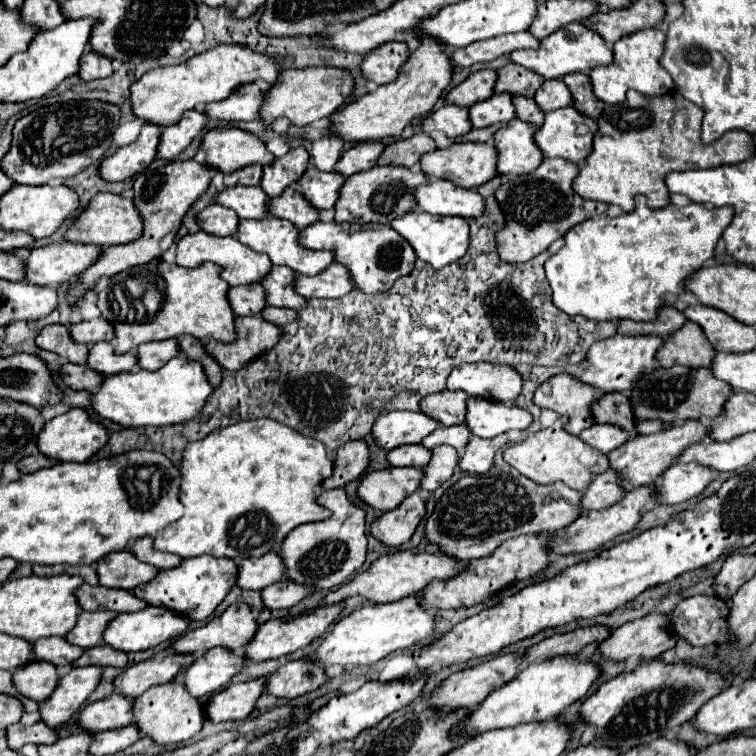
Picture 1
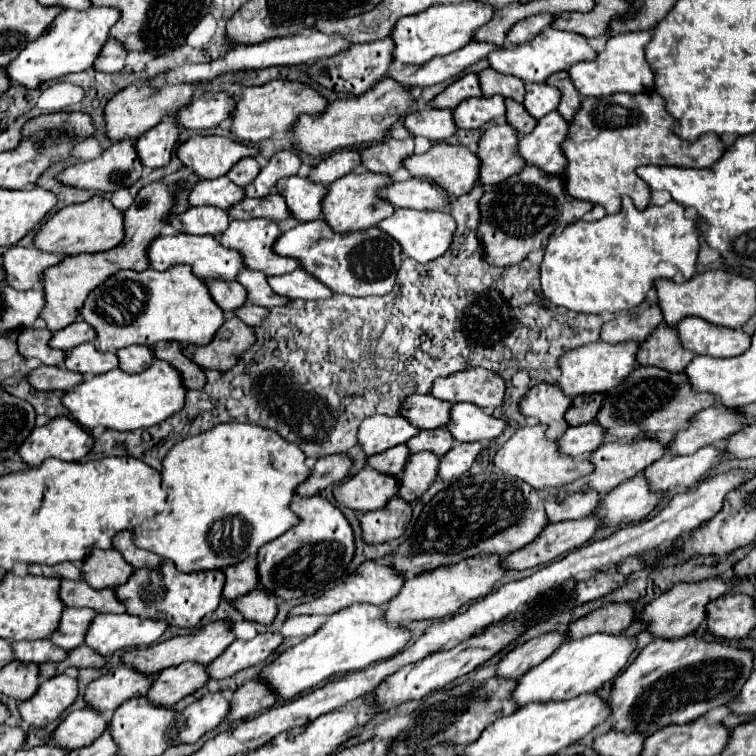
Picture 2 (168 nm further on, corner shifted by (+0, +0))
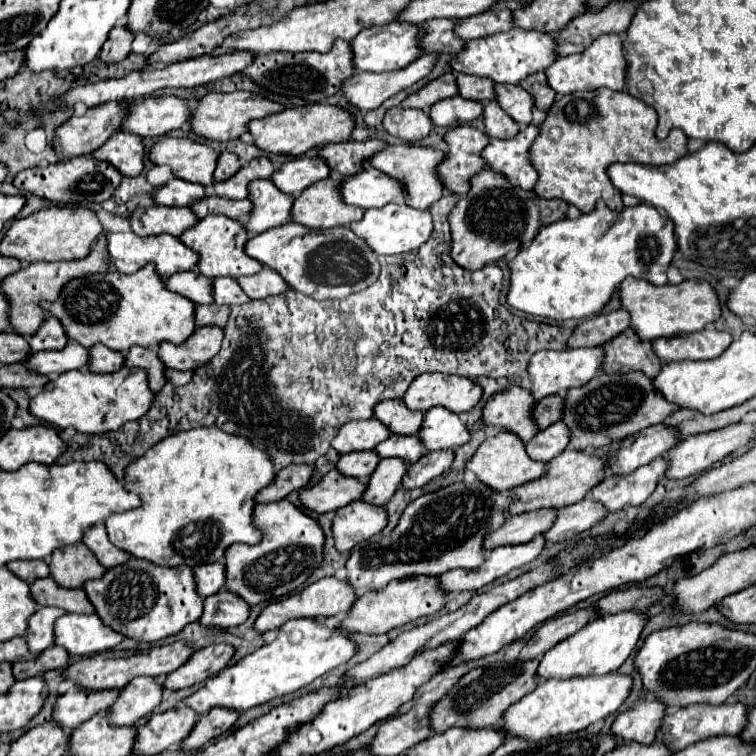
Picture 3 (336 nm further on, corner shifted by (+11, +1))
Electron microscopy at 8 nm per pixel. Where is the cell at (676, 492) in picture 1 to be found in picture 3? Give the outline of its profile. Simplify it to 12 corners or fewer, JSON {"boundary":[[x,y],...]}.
{"boundary":[[582,499],[558,511],[544,531],[548,543],[564,543],[606,519],[608,509]]}

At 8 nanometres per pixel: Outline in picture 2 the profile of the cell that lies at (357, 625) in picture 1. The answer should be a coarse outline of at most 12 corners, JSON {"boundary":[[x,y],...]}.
{"boundary":[[373,604],[331,614],[257,678],[291,700],[405,648]]}

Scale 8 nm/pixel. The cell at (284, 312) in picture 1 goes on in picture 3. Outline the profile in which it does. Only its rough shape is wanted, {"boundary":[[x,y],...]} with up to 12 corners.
{"boundary":[[196,305],[196,327],[228,321],[230,307]]}

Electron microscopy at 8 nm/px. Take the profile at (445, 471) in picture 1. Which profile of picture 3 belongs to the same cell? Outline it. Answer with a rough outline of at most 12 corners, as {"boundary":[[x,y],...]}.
{"boundary":[[382,459],[362,499],[386,505],[400,489],[410,463]]}

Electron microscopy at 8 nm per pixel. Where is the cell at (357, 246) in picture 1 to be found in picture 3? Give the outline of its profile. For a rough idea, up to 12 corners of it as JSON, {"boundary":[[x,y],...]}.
{"boundary":[[288,223],[250,257],[314,299],[376,283],[380,261],[350,227]]}

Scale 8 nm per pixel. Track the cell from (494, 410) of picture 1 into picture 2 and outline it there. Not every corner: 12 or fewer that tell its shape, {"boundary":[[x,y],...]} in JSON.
{"boundary":[[455,404],[445,426],[457,442],[489,442],[505,422]]}

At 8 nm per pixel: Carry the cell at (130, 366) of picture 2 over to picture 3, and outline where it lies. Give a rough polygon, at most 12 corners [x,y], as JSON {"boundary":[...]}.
{"boundary":[[104,345],[90,349],[90,371],[112,373],[124,367],[124,355]]}

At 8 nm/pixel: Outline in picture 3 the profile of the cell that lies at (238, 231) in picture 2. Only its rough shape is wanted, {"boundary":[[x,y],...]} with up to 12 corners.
{"boundary":[[208,215],[180,235],[206,277],[256,275],[240,221]]}

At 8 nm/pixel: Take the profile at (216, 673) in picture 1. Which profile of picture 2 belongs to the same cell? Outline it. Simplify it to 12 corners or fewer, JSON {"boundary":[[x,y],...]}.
{"boundary":[[203,664],[159,672],[151,706],[173,706],[207,682]]}

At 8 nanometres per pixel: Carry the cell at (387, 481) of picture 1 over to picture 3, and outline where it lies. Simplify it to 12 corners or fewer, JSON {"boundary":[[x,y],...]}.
{"boundary":[[332,469],[302,489],[304,509],[336,511],[362,499],[366,481]]}

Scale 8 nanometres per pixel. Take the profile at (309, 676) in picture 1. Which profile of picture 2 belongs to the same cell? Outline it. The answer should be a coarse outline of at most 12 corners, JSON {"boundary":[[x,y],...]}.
{"boundary":[[261,680],[245,682],[229,702],[229,724],[265,712],[277,696]]}

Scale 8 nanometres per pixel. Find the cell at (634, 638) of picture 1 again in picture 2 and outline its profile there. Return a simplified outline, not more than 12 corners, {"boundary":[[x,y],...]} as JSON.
{"boundary":[[733,578],[679,582],[639,620],[655,638],[693,634]]}

